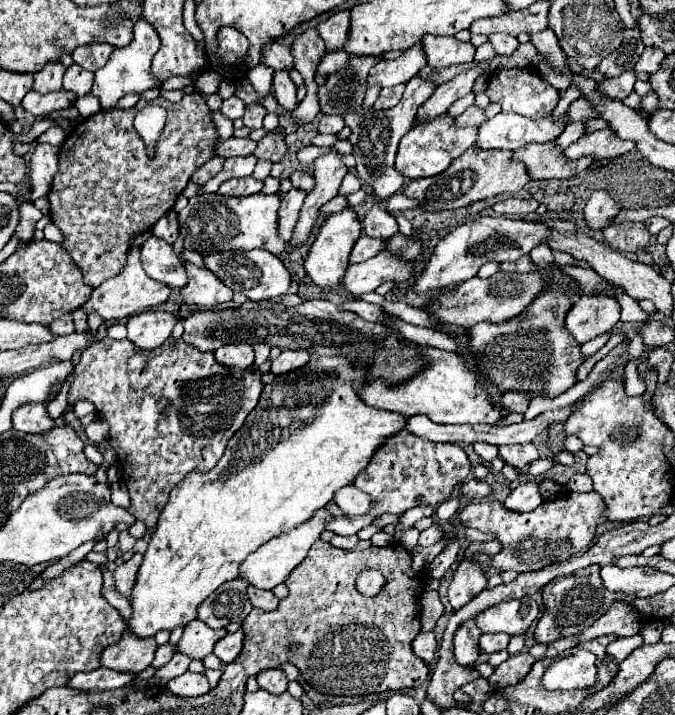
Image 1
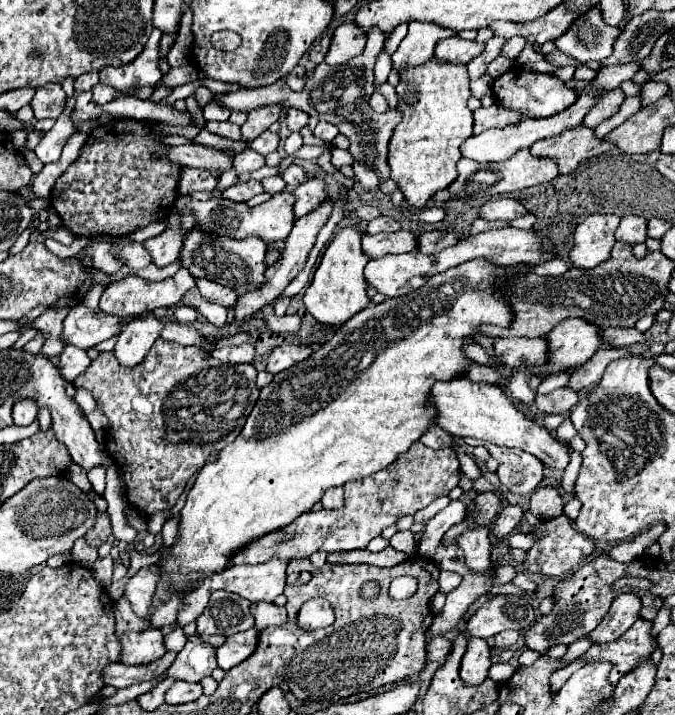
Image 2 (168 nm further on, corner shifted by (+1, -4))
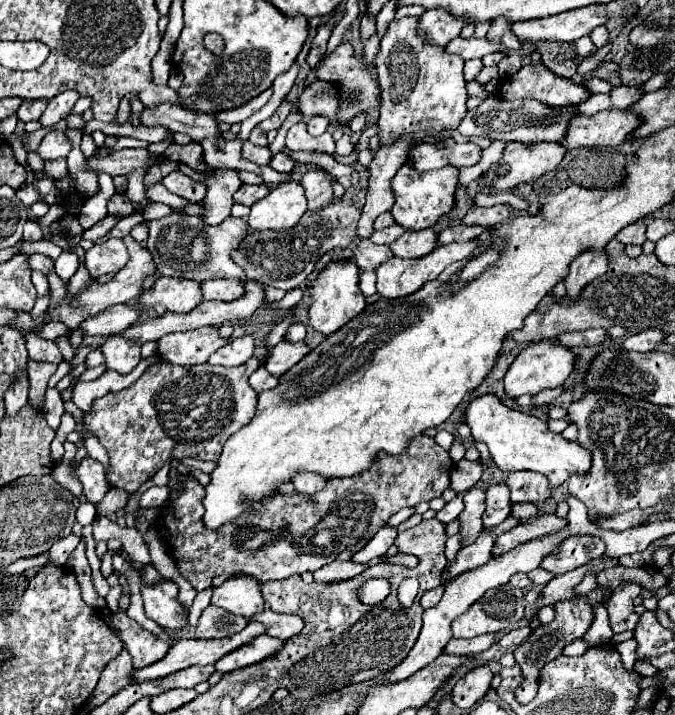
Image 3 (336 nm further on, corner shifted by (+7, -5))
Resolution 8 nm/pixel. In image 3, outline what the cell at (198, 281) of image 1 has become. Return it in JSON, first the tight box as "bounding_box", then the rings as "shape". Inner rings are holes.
{"bounding_box":[201,279,245,301],"shape":[[[209,279],[201,283],[205,301],[233,301],[245,293],[245,285],[239,279]]]}

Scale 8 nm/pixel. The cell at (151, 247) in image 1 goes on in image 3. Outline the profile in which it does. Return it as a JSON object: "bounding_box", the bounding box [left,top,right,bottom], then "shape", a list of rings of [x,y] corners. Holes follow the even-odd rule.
{"bounding_box":[85,239,129,279],"shape":[[[109,239],[103,245],[93,245],[85,253],[85,269],[91,279],[97,279],[105,273],[117,273],[129,261],[127,247],[121,239]]]}

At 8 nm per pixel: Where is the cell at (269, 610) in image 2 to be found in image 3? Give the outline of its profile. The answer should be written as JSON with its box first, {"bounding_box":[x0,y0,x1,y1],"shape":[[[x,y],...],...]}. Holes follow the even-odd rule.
{"bounding_box":[253,609,305,641],"shape":[[[265,609],[263,613],[255,615],[253,621],[265,623],[267,633],[271,637],[277,637],[277,639],[283,639],[283,641],[291,639],[293,635],[299,635],[303,625],[305,625],[299,615],[283,615],[283,613],[275,613],[271,609]]]}

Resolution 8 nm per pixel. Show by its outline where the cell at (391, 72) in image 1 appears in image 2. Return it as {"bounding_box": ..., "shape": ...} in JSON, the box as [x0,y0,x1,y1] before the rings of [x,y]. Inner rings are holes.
{"bounding_box":[391,22,455,72],"shape":[[[411,22],[407,36],[399,44],[397,52],[391,56],[393,58],[393,70],[403,72],[407,68],[415,68],[419,64],[425,64],[433,56],[435,44],[441,38],[449,38],[453,34],[455,32],[443,30],[441,26]]]}

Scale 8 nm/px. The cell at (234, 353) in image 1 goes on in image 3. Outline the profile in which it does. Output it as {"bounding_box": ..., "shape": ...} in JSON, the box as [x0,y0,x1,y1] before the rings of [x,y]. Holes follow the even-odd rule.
{"bounding_box":[209,335,253,367],"shape":[[[245,335],[239,339],[233,339],[233,343],[221,347],[209,357],[209,365],[225,365],[225,367],[235,367],[243,365],[249,357],[253,355],[253,337]]]}

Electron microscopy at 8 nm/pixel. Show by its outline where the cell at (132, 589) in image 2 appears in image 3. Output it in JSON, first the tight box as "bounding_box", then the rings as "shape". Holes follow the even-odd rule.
{"bounding_box":[141,581,187,629],"shape":[[[163,581],[153,587],[141,587],[145,613],[163,629],[181,629],[187,625],[187,609],[177,601],[179,587]]]}

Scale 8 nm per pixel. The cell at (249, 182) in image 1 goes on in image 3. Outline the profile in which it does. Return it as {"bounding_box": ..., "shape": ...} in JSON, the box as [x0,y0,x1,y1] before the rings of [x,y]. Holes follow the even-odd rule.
{"bounding_box":[233,183,271,205],"shape":[[[261,183],[261,185],[241,185],[239,191],[233,195],[233,201],[235,203],[241,203],[241,205],[253,205],[255,201],[267,197],[271,193],[271,187]]]}

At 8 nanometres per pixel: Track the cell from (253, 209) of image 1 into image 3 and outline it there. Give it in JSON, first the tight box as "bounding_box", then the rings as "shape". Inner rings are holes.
{"bounding_box":[249,179,307,231],"shape":[[[287,179],[281,185],[277,185],[265,199],[251,205],[249,225],[255,231],[279,231],[297,225],[305,211],[307,199],[301,183]]]}

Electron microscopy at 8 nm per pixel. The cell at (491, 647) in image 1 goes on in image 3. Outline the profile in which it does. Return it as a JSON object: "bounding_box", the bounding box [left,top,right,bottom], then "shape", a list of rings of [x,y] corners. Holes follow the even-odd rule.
{"bounding_box":[499,627,531,649],"shape":[[[531,627],[513,629],[513,631],[505,633],[505,635],[501,635],[499,645],[501,645],[501,647],[505,647],[505,649],[509,649],[509,647],[517,647],[517,645],[521,645],[521,643],[529,637],[529,633],[531,633]]]}

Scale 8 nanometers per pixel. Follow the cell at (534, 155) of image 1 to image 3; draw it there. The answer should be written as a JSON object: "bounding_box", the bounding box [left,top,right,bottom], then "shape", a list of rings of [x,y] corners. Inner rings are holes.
{"bounding_box":[563,109,641,147],"shape":[[[609,109],[591,117],[579,115],[571,121],[563,147],[615,147],[625,143],[639,125],[641,117],[629,109]]]}

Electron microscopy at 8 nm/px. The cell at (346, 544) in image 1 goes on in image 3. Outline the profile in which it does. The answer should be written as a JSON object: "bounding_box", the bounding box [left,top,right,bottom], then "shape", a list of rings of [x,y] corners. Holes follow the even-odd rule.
{"bounding_box":[315,561,367,583],"shape":[[[333,561],[329,565],[325,565],[323,569],[315,571],[315,581],[317,583],[337,583],[337,581],[345,581],[351,577],[361,575],[367,569],[367,565],[357,565],[353,561]]]}

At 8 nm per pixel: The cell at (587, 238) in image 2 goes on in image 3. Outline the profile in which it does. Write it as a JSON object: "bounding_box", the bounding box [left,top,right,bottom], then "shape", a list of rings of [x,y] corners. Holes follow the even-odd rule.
{"bounding_box":[565,251,607,299],"shape":[[[583,251],[575,257],[575,261],[569,267],[569,275],[565,279],[567,297],[575,299],[583,287],[587,287],[593,279],[601,277],[607,271],[607,255],[605,251]]]}

